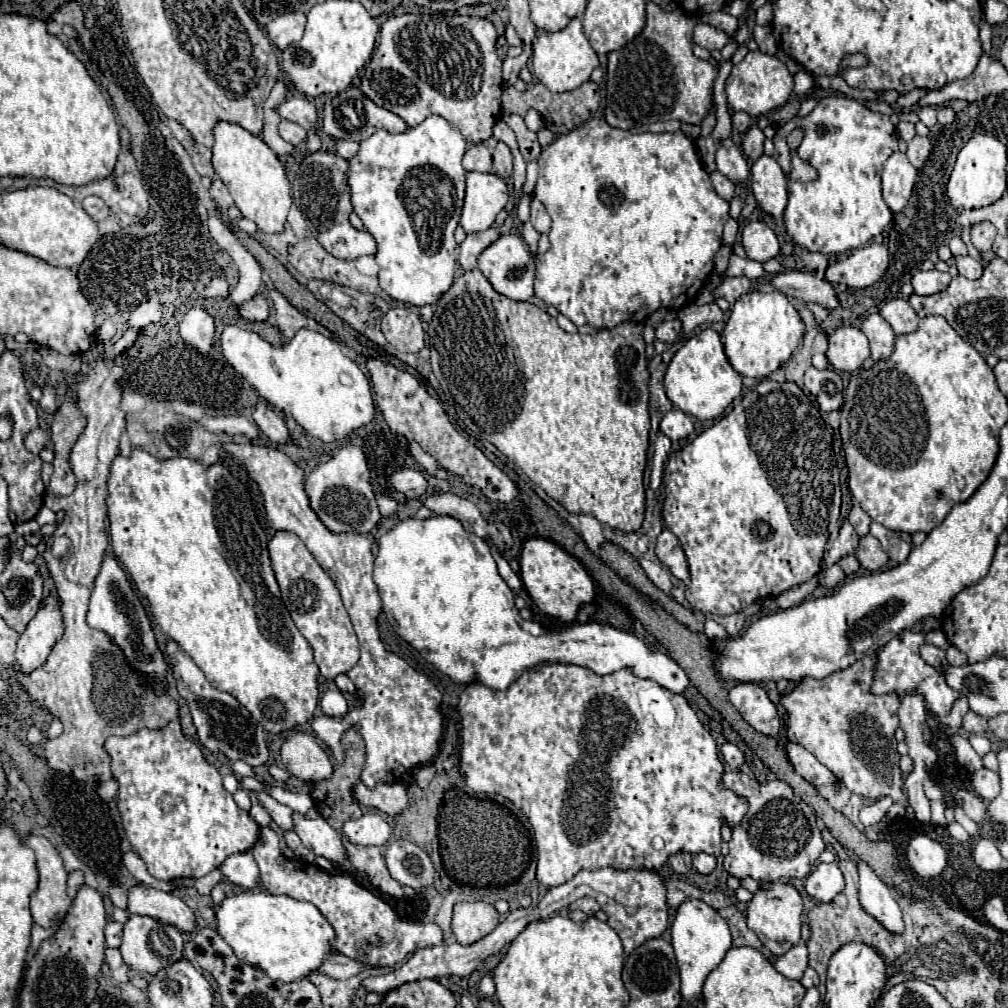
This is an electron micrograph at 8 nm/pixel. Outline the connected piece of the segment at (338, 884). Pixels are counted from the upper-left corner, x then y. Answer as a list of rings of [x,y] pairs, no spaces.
[[[262,827],[262,837],[258,845],[254,845],[252,855],[260,867],[262,885],[272,895],[288,895],[292,899],[314,903],[336,931],[336,951],[350,959],[366,965],[390,967],[422,947],[444,943],[444,933],[436,923],[404,923],[382,897],[360,887],[350,874],[330,875],[316,865],[286,859],[282,855],[279,836],[272,827]]]

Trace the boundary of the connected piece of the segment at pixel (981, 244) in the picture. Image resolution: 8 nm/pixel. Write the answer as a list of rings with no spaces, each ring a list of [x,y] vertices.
[[[984,221],[972,227],[972,243],[978,251],[988,251],[992,247],[992,241],[996,237],[996,229],[992,223]]]

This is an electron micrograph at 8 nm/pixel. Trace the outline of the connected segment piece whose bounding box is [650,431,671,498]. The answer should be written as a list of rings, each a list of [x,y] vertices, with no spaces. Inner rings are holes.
[[[661,431],[657,432],[654,442],[654,456],[651,466],[650,488],[657,498],[660,497],[660,485],[662,483],[664,464],[671,450],[671,441]]]

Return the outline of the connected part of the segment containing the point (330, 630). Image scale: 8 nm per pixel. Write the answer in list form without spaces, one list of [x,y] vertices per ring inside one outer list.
[[[276,531],[268,541],[268,553],[282,591],[282,601],[290,611],[298,631],[312,645],[314,659],[322,677],[334,679],[340,673],[348,673],[358,663],[360,647],[334,581],[324,573],[324,569],[294,533]]]

